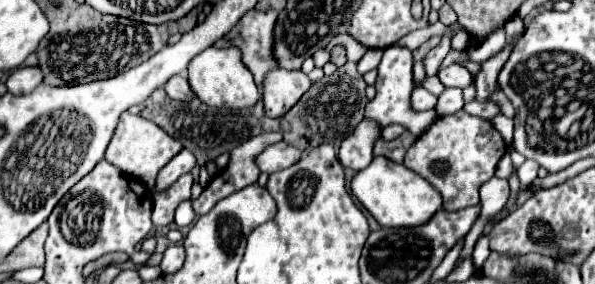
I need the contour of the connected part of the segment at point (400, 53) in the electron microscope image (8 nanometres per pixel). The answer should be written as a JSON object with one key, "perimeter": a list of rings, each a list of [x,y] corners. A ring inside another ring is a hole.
{"perimeter":[[[401,46],[387,48],[383,52],[383,60],[379,64],[379,74],[377,74],[377,82],[375,82],[377,96],[367,104],[365,114],[367,114],[367,118],[377,120],[381,124],[381,128],[385,128],[387,124],[401,124],[407,128],[407,132],[421,136],[431,128],[431,124],[435,124],[435,120],[439,120],[439,114],[435,110],[429,110],[429,112],[413,110],[413,106],[411,106],[411,90],[413,90],[411,68],[413,68],[413,54],[409,48],[401,48]]]}

